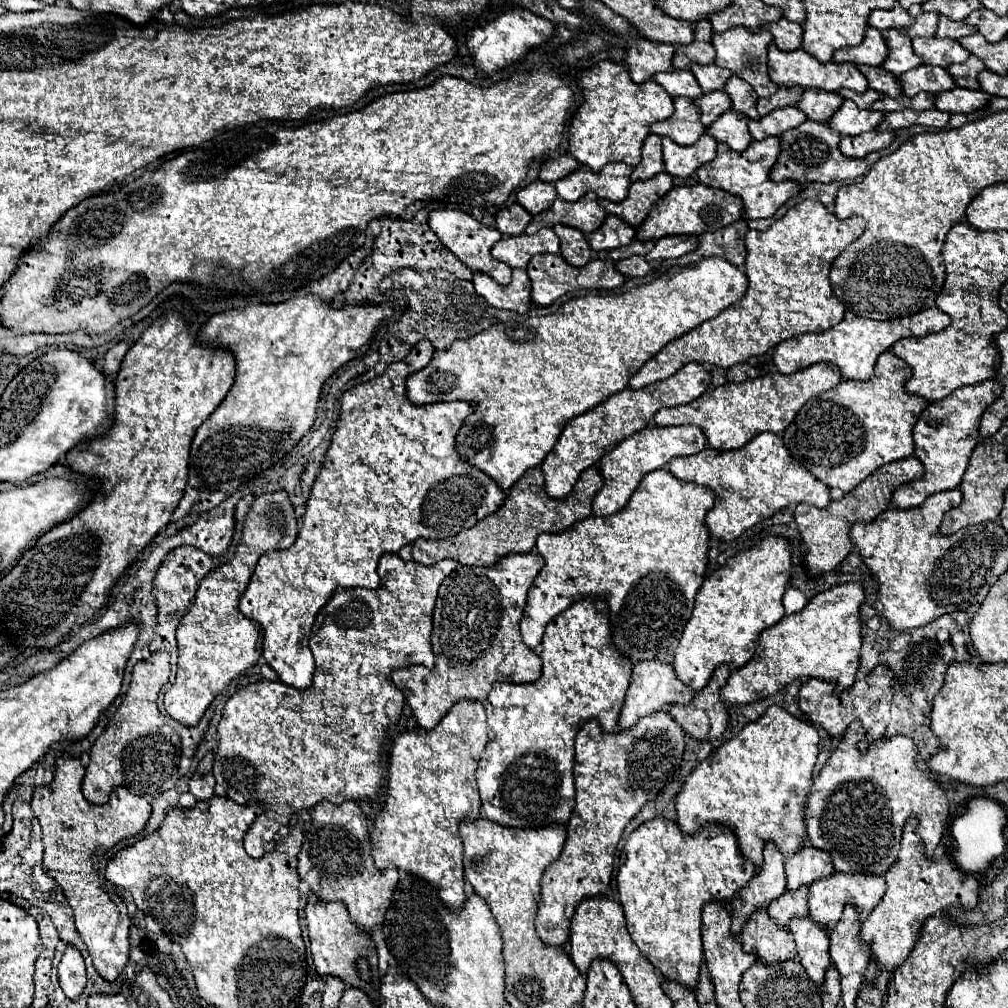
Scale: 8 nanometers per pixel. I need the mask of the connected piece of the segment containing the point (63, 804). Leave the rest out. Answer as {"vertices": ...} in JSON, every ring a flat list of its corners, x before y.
{"vertices":[[57,757,55,777,49,785,35,787,31,809,43,829,43,847,45,847,43,867,63,887,63,893,75,913,77,933,83,939,83,943,87,945,95,969,99,971,99,975,103,979,115,981,119,977,119,973,125,969,127,959,129,959,129,923,131,921,129,921,123,899,117,893,111,893,103,887,103,877,99,873,99,861,107,853,107,849,111,849,119,839,135,837,137,833,143,831,143,827,147,825,147,819,151,817,151,805,143,797,133,795,125,787,115,787,113,797,109,797,109,801,105,805,89,805,89,801,84,798,81,789,84,774,85,769,79,758]]}

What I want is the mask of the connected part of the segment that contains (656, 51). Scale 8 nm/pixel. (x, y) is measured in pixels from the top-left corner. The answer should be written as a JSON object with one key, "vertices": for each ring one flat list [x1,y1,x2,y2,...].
{"vertices":[[631,37,627,41,625,65,635,83,651,79,659,71,671,71,675,47,669,43,653,43,645,37]]}

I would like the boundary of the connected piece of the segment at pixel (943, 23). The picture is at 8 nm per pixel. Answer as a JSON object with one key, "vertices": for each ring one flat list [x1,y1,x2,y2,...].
{"vertices":[[943,15,939,17,939,23,937,23,937,31,935,35,941,37,941,39,959,39,959,37,965,37,965,35,973,35,973,27,965,25,963,21,961,23,953,23,951,19,945,19]]}

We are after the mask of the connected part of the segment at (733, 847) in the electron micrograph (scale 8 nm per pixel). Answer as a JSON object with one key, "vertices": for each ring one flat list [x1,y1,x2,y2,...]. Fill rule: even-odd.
{"vertices":[[655,817,639,825,625,841,625,847,619,855,619,871,617,871,617,891,623,905,623,913,627,919,627,931,639,951,657,967,657,971,681,985,695,989,699,977,699,965,703,961,703,945,701,945,701,911,707,901,725,901,727,905,735,897,735,893,749,883,755,867,749,859,745,859,739,851,737,835,731,827,721,823,709,823,701,827,697,833,687,835,679,829,675,821,665,817]]}

